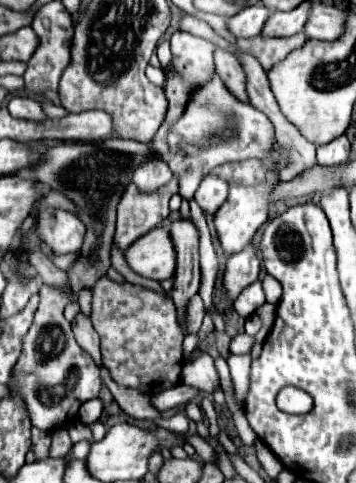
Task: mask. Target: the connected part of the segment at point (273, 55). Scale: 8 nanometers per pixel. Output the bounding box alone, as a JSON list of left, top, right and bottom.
[240,33,306,71]

